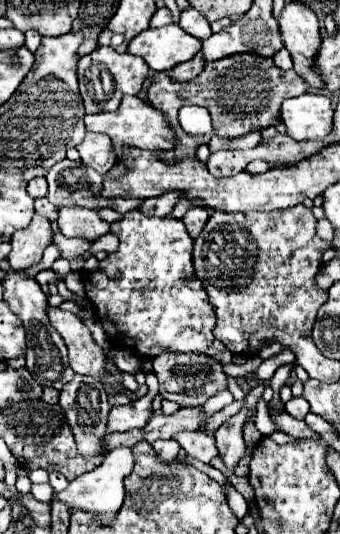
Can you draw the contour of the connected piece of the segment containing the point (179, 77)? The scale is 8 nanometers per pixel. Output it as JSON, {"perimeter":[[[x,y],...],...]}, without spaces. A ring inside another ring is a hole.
{"perimeter":[[[198,53],[188,63],[176,65],[176,67],[172,67],[172,71],[166,71],[166,75],[170,75],[170,79],[174,79],[174,81],[188,81],[188,79],[196,77],[202,69],[204,69],[204,61],[202,61],[202,55]]]}

